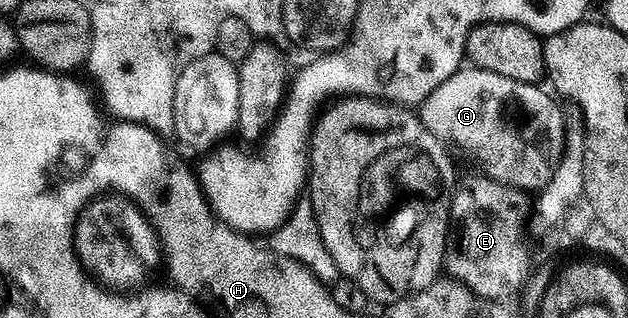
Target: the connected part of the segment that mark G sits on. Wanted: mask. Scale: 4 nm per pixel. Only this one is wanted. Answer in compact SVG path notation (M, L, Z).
M461 68L457 70L454 76L450 76L450 80L442 80L442 84L438 84L438 88L434 88L434 92L430 92L430 96L426 96L426 100L421 102L418 107L418 117L420 123L424 125L435 138L440 139L440 141L445 144L451 144L451 142L453 142L466 157L473 158L473 160L484 169L481 171L483 171L487 177L492 178L495 182L512 186L515 190L538 192L543 186L550 184L550 176L554 176L554 168L558 164L558 160L564 151L564 110L561 109L561 107L556 107L557 99L553 97L547 89L544 91L542 87L543 85L534 82L510 80L510 76L498 76L498 72L486 72L485 70L475 68L469 68L469 70L467 70L467 68Z

